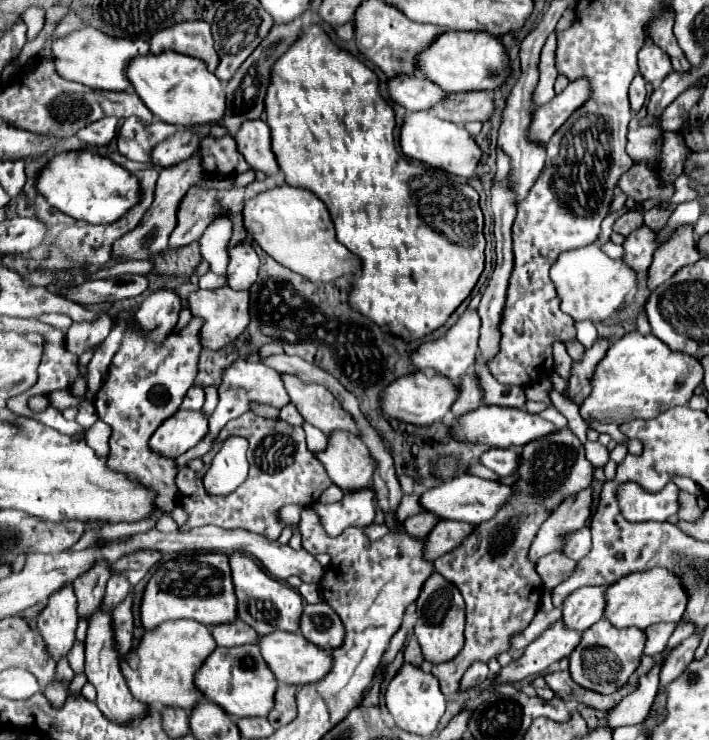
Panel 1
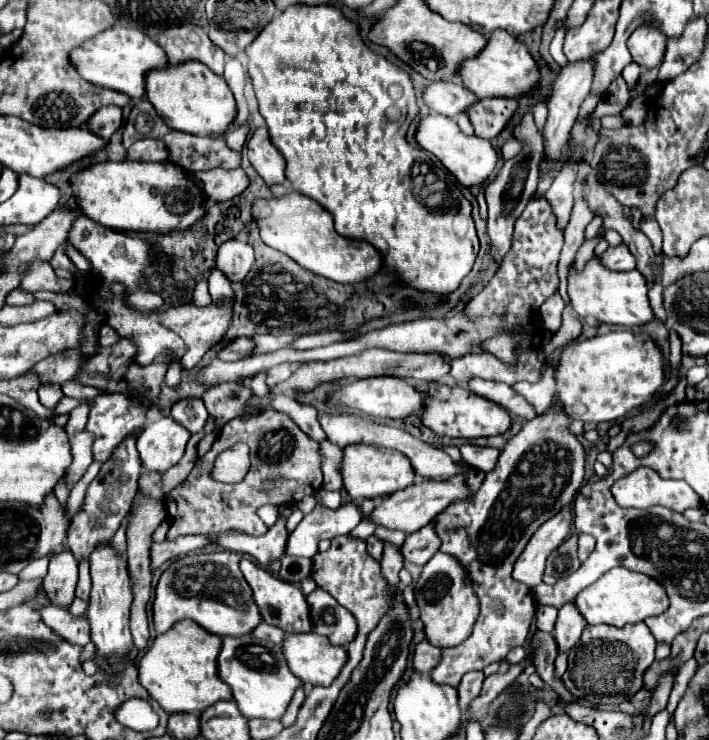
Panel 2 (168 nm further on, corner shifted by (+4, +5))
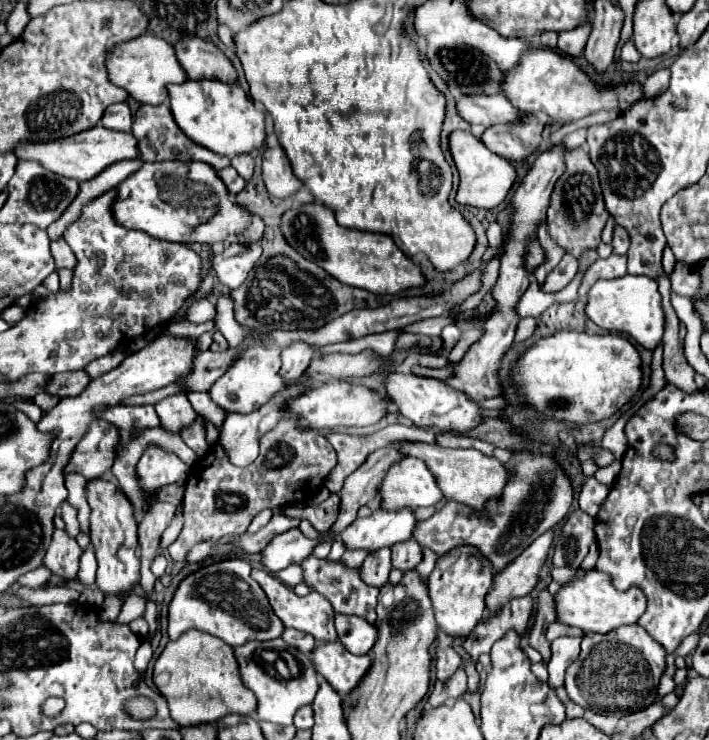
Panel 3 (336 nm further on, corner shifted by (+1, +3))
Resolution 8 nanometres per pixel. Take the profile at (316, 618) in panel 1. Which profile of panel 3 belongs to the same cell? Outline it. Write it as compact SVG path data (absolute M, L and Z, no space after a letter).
M335 613L335 629L337 629L339 641L353 655L367 655L369 647L373 647L373 643L377 641L375 627L355 615L349 617L343 613Z

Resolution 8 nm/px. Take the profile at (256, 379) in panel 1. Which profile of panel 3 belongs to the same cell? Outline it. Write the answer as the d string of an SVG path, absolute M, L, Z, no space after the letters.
M295 343L293 347L283 349L283 353L281 353L283 365L281 365L281 373L279 373L281 379L293 381L293 379L301 377L313 359L313 351L315 349L311 345L305 345L305 343Z

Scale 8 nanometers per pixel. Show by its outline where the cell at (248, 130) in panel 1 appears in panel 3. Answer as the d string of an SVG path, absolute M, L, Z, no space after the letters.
M279 145L267 147L263 153L263 181L267 191L277 199L287 199L301 187L285 151Z

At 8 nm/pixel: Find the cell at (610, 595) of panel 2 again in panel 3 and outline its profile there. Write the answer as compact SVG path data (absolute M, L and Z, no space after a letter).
M595 569L587 571L587 575L581 581L563 585L555 597L555 603L557 603L557 619L561 623L583 629L585 633L605 633L621 625L633 625L647 609L647 597L637 585L633 585L627 591L617 591L611 585L609 577L597 573Z

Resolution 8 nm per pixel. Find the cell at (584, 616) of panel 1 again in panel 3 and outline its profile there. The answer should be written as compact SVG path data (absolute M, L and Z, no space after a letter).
M557 637L551 643L551 661L547 665L549 671L549 687L561 687L565 679L565 669L579 655L581 637Z

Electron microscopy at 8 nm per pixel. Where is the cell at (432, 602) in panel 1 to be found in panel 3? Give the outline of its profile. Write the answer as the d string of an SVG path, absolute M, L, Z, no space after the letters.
M455 547L447 555L439 557L433 573L427 579L429 599L433 603L433 613L443 631L449 637L465 639L475 625L485 615L485 595L493 585L493 573L489 563L481 559L481 555L473 547Z

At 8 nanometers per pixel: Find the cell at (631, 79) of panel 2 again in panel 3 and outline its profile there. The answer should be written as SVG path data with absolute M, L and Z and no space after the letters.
M629 41L627 45L623 45L623 49L621 49L621 59L627 61L627 63L639 63L641 55L639 55L639 51L633 47L631 41Z

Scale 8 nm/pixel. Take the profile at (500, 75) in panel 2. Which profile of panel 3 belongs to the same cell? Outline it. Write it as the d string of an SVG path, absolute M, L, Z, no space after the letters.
M541 47L525 51L519 63L513 69L505 71L501 93L519 111L543 113L553 121L575 121L601 109L627 111L633 103L641 99L641 89L637 85L603 89L595 85L577 65L573 65L573 61L567 55L561 55L553 49L541 49Z

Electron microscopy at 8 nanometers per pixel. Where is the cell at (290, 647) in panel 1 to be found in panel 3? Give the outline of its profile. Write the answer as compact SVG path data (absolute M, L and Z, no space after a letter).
M341 641L319 643L311 653L311 661L319 675L323 675L329 685L339 693L347 695L369 669L369 655L353 655L345 651Z

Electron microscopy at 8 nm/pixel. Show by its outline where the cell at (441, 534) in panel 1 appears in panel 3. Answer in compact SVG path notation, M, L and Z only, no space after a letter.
M409 539L409 541L403 541L403 543L395 543L391 547L391 551L393 551L393 557L391 557L393 567L401 569L401 571L415 569L423 559L423 547L415 539Z

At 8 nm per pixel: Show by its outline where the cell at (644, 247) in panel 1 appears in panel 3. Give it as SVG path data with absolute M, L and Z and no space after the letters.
M611 255L607 259L597 259L587 273L583 275L581 287L579 287L579 295L587 295L589 287L597 281L597 279L615 279L615 277L623 277L627 273L627 259L625 255Z

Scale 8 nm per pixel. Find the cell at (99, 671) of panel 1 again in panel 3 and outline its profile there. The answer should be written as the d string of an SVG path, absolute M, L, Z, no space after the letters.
M91 479L87 483L87 501L91 505L91 543L95 547L95 557L97 557L97 565L99 565L95 585L103 591L105 597L127 599L129 595L133 595L133 589L139 583L139 557L135 555L135 549L137 549L135 511L131 507L131 503L127 501L127 497L123 495L123 491L117 489L117 485L113 481L107 481L107 479Z

